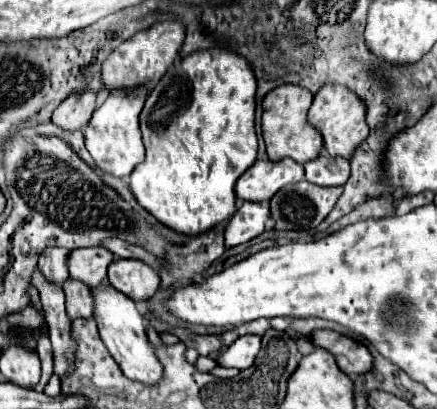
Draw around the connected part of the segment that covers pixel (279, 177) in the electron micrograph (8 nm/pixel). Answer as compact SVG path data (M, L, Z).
M291 158L271 162L257 160L235 184L235 194L241 202L269 202L281 186L299 182L303 178L303 166Z

